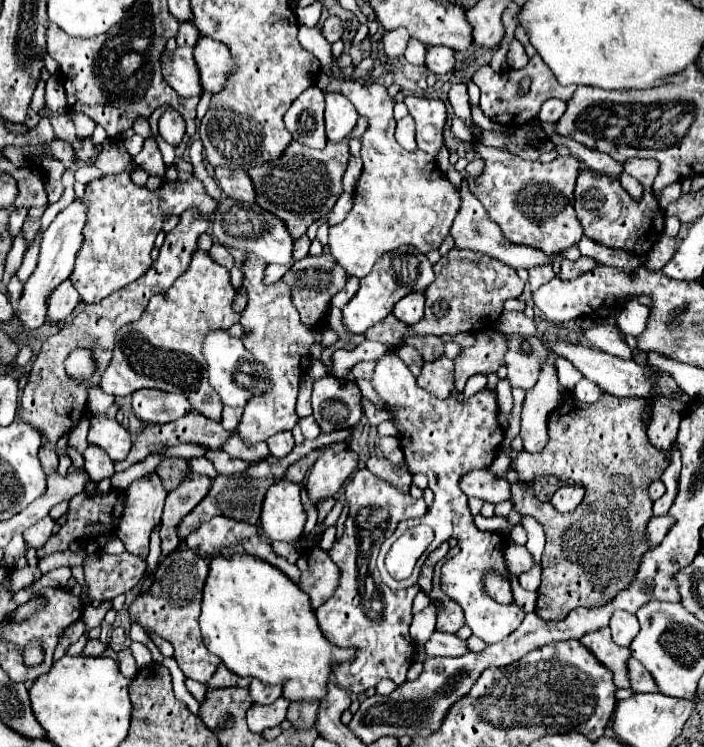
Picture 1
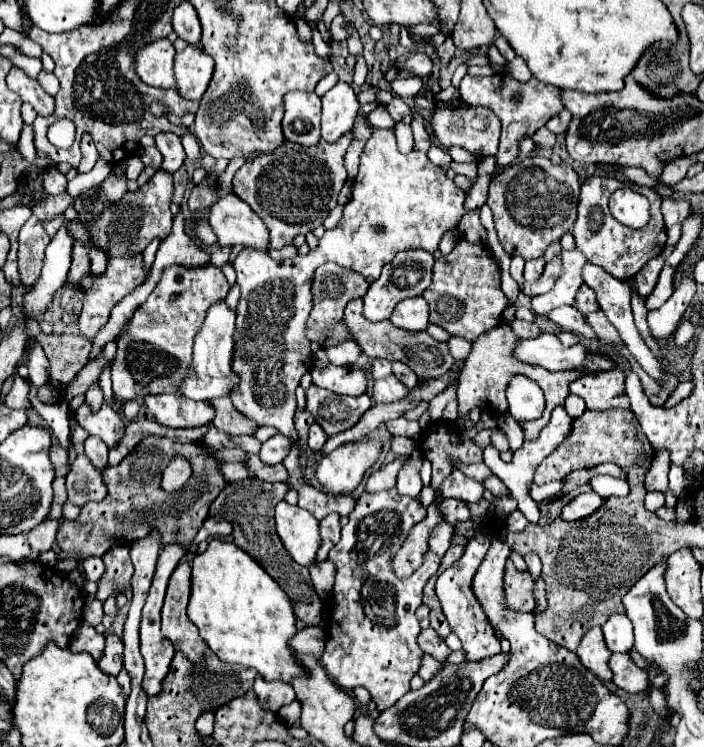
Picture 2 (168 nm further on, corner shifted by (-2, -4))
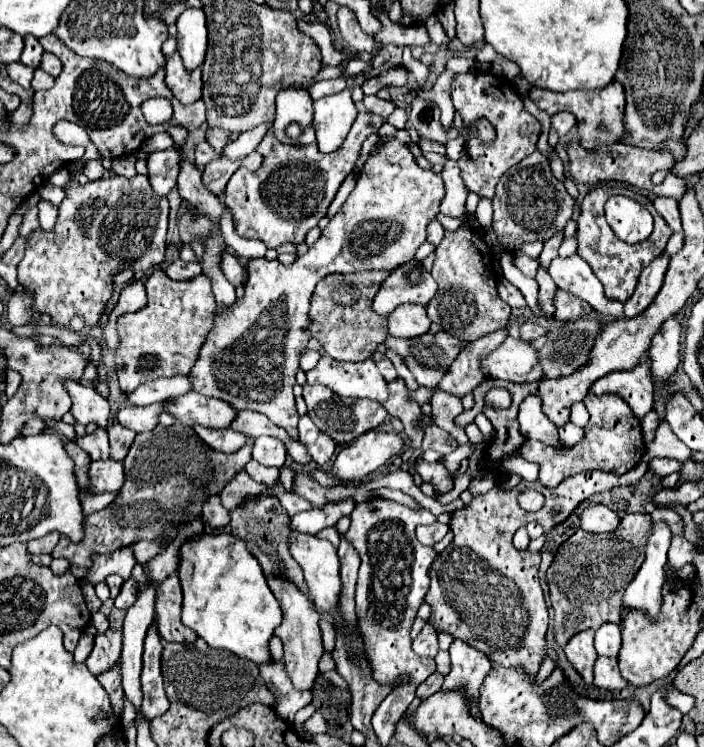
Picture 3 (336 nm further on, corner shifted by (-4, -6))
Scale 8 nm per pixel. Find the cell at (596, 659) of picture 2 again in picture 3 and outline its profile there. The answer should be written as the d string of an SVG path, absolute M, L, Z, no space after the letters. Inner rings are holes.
M595 630L579 632L569 640L569 644L563 648L567 660L573 664L573 668L583 676L587 684L593 682L593 664L597 660L597 650L593 648L593 636Z

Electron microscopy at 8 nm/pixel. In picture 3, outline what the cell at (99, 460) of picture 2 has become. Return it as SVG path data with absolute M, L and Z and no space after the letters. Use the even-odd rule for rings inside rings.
M97 428L93 434L77 438L77 444L91 456L91 460L107 460L109 458L109 442L105 430Z

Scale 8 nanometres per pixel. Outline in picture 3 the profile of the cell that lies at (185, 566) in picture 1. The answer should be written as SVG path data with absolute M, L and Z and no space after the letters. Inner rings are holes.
M173 574L157 586L155 600L157 630L161 638L167 642L193 642L197 638L197 632L193 632L181 622L181 602L183 602L181 582L179 576Z

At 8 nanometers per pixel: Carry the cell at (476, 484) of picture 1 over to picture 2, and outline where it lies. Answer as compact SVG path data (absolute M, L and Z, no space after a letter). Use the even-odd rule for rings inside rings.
M453 470L439 486L443 498L457 498L463 502L479 502L483 498L483 484L467 478L463 472Z

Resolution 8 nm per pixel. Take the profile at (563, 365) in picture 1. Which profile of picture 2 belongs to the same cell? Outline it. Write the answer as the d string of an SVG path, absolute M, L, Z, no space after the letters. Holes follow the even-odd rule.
M615 368L601 374L587 374L575 380L571 392L581 396L589 410L607 410L607 408L629 408L629 398L625 394L625 372Z

